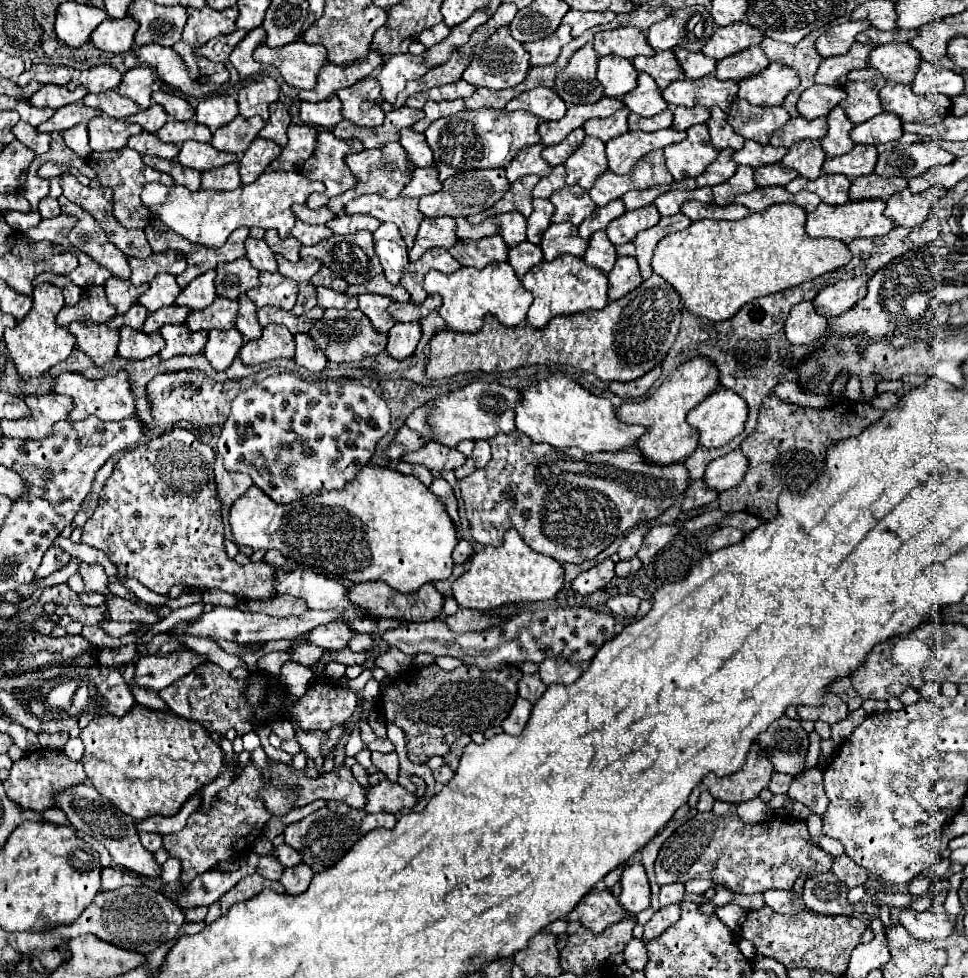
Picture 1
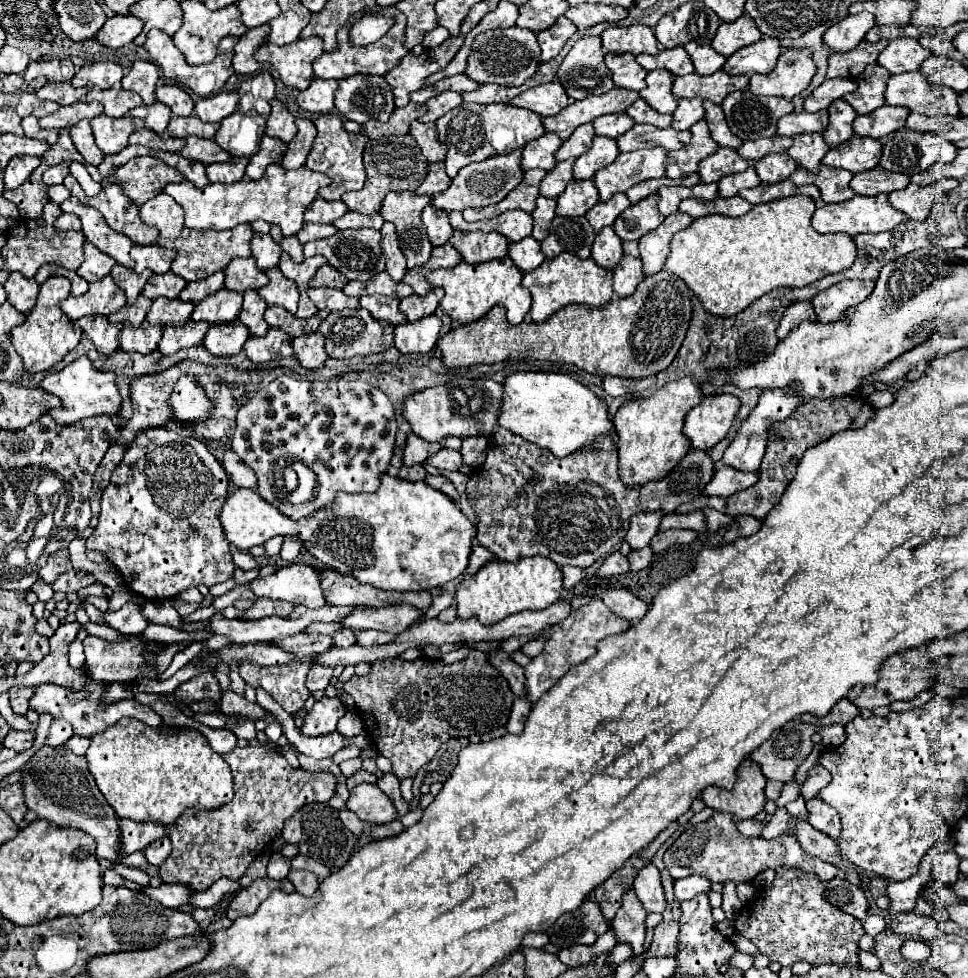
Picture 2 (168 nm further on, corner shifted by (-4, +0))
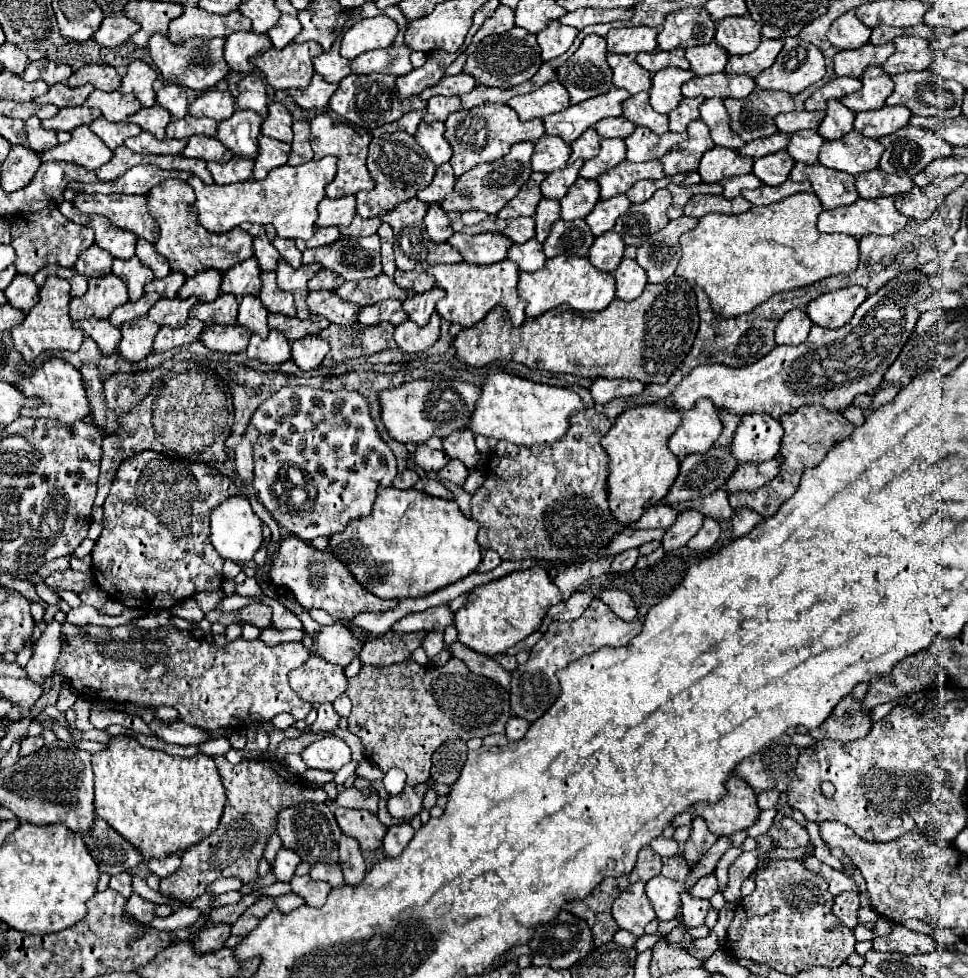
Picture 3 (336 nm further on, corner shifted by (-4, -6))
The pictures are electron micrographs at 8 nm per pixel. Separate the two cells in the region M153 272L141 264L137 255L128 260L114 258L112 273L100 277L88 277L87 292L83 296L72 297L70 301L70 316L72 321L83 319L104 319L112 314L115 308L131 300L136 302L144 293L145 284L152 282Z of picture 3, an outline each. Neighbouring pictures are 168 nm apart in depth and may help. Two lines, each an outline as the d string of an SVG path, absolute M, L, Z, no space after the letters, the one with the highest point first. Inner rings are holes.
M137 255L128 260L114 258L112 274L118 276L128 289L129 300L136 302L144 293L145 284L154 279L153 272L141 264Z
M115 274L88 277L87 292L83 296L72 297L70 316L72 321L83 319L104 319L115 308L129 301L128 289Z

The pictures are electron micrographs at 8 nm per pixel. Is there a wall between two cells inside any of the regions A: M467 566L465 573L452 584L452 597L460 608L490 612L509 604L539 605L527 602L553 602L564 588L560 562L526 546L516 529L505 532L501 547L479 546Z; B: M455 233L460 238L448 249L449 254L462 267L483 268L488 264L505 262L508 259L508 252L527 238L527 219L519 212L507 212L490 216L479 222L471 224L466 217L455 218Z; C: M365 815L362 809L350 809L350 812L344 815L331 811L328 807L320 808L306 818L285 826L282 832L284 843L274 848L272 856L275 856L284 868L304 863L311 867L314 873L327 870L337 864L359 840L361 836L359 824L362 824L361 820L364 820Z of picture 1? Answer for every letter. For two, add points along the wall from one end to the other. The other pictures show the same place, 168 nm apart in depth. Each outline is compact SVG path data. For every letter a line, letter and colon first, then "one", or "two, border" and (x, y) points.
A: one
B: two, border (460, 239), (464, 237), (479, 239), (497, 233), (510, 248)
C: two, border (284, 844), (290, 845), (304, 862)

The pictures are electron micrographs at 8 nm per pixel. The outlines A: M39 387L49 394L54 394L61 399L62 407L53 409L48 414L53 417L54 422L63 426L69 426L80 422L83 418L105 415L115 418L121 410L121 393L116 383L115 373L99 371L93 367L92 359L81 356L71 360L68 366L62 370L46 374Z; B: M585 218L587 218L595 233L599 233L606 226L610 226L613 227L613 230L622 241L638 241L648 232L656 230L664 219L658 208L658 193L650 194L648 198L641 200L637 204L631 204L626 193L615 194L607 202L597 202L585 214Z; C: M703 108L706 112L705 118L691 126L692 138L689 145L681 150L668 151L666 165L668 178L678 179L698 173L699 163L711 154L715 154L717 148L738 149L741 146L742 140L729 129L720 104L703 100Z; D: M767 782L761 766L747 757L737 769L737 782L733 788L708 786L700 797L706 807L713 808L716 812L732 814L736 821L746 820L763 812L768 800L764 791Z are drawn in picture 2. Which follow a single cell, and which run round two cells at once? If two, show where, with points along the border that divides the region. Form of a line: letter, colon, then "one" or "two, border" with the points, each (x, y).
A: one
B: two, border (632, 205), (629, 205), (614, 220), (612, 226)
C: two, border (704, 118), (710, 137), (720, 146)
D: one

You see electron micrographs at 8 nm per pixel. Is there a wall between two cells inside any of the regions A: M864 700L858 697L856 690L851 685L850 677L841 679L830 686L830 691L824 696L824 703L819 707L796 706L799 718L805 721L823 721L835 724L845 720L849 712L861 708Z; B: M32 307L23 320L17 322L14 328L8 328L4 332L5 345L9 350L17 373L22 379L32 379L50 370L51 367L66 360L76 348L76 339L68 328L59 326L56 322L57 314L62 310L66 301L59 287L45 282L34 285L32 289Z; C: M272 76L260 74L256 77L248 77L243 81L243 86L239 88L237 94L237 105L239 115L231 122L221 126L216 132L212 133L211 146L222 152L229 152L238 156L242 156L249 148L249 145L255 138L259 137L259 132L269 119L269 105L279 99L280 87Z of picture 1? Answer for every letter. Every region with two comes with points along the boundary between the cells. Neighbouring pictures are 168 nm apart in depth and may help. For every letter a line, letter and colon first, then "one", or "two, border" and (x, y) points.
A: two, border (829, 691), (834, 693), (849, 711)
B: one
C: two, border (239, 115), (244, 117), (258, 115), (265, 121)

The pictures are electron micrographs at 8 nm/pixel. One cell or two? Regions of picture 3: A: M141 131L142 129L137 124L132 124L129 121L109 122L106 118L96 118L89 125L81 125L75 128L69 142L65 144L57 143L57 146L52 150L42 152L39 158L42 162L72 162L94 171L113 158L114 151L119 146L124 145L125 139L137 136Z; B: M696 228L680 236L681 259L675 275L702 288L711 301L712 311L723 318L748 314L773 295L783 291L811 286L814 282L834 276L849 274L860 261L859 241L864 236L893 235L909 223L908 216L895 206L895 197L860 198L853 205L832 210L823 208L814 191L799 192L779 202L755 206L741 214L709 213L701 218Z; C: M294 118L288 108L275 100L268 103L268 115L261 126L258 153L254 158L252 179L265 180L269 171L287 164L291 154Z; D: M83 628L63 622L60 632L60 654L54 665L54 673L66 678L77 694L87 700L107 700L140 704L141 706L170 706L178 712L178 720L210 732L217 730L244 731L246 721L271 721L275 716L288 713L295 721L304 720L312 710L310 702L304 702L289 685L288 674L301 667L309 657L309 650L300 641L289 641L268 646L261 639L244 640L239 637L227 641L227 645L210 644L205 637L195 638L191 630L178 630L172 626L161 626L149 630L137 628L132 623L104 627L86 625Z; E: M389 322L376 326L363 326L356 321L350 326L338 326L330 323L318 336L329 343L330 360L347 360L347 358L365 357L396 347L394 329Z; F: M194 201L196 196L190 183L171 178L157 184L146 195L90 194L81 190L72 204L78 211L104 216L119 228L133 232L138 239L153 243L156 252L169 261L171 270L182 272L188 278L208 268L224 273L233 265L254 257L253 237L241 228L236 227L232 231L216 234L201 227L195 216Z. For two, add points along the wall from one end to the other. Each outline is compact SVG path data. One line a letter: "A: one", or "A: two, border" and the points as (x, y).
A: two, border (89, 125), (88, 127), (113, 151)
B: two, border (824, 209), (817, 217), (816, 227), (818, 229), (825, 233), (845, 233), (858, 241)
C: two, border (261, 135), (273, 137), (289, 144)
D: one
E: one
F: two, border (146, 195), (148, 213), (158, 225), (158, 238), (154, 244)

